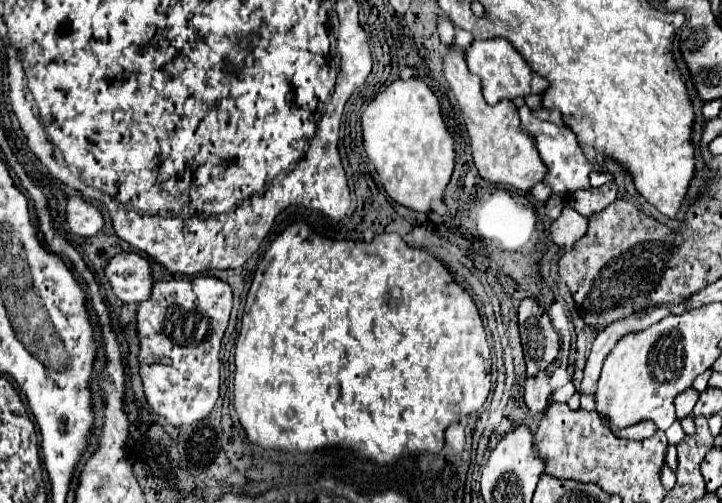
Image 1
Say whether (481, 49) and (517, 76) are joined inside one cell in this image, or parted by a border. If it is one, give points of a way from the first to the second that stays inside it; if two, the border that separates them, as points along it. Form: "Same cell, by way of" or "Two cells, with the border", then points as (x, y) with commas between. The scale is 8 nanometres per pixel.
Same cell, by way of (490, 46), (517, 66)

